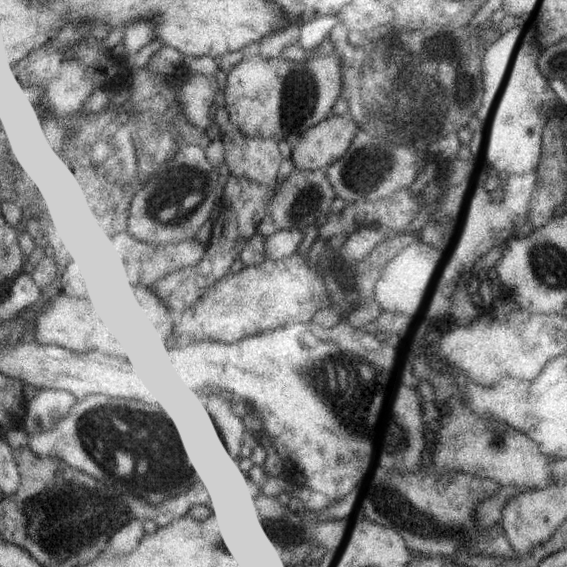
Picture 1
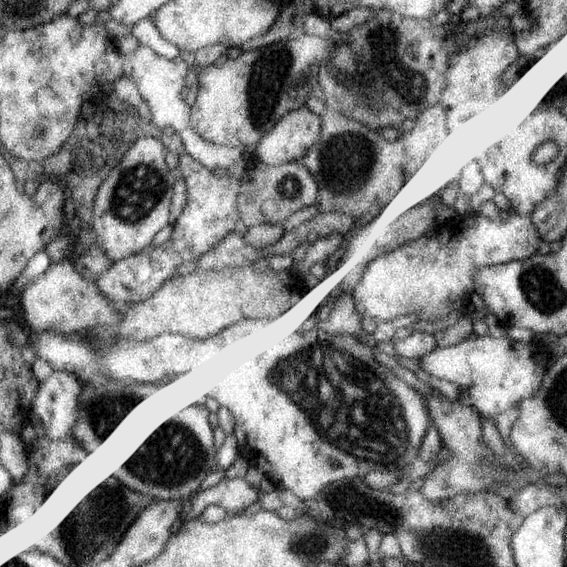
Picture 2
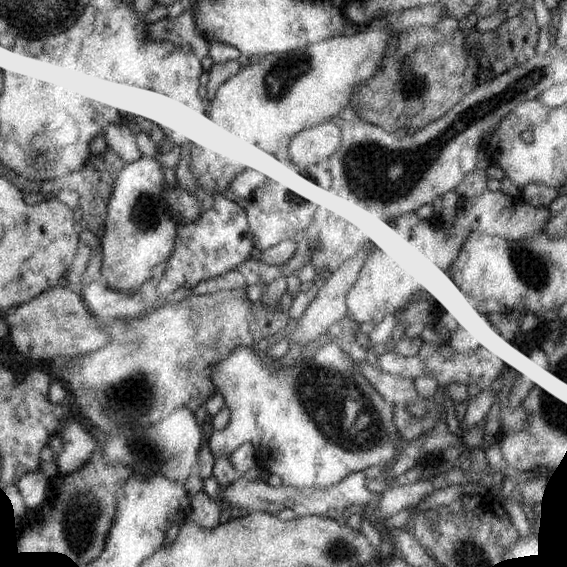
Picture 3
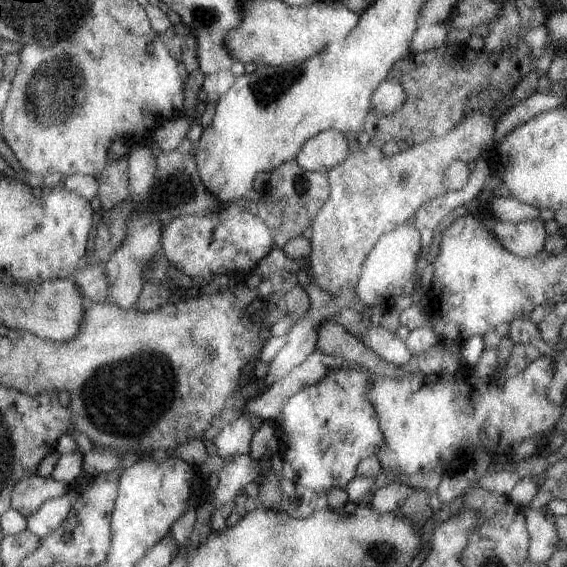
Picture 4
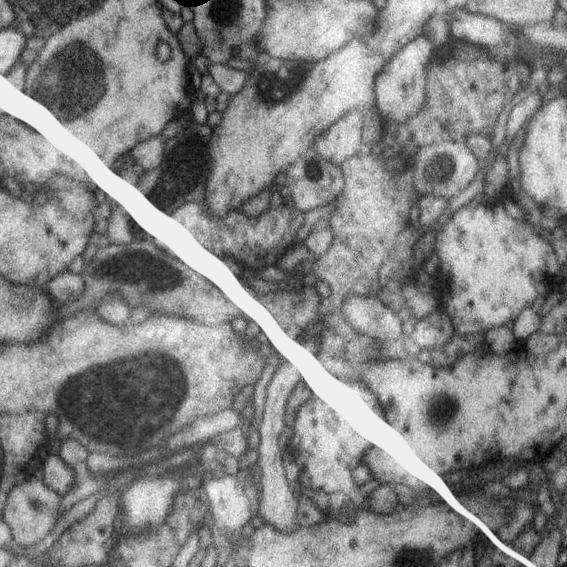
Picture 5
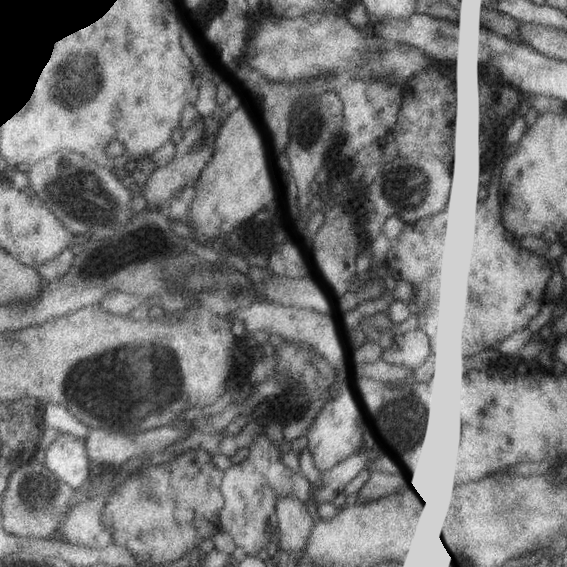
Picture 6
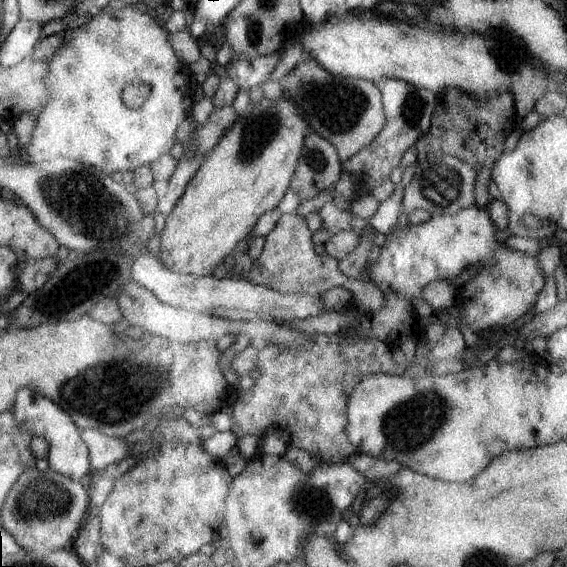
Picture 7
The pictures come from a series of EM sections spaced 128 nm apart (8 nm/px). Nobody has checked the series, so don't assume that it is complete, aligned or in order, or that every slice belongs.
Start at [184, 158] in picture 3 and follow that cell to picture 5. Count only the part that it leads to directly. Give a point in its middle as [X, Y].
[231, 81]

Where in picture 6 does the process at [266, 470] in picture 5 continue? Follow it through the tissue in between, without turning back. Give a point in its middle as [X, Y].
[294, 524]

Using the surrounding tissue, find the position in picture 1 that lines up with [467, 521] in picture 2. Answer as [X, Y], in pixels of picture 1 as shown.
[465, 503]

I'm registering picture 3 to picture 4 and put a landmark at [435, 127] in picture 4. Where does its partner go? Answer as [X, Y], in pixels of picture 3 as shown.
[440, 119]

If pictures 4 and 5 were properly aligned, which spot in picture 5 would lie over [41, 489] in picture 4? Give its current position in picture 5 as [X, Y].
[34, 498]

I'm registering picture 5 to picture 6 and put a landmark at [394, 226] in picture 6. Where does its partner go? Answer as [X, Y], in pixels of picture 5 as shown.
[429, 211]

